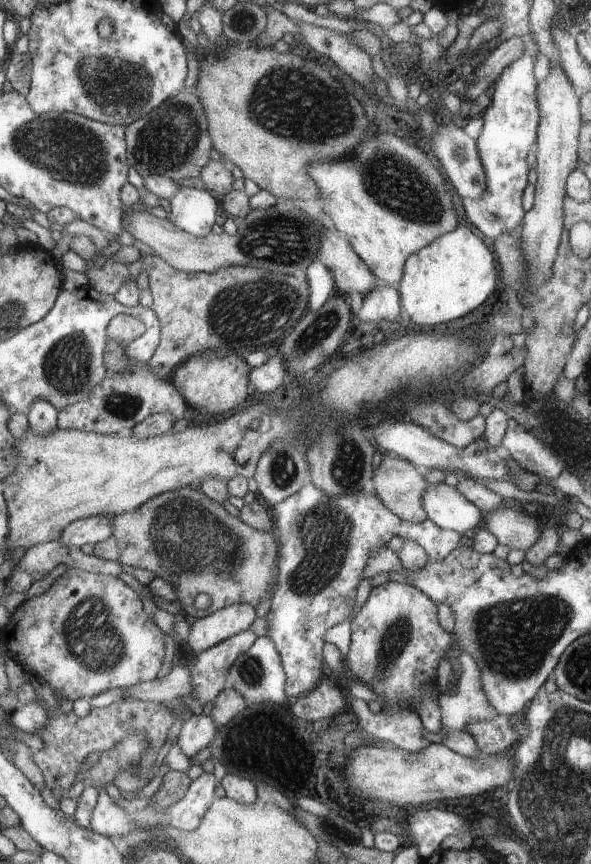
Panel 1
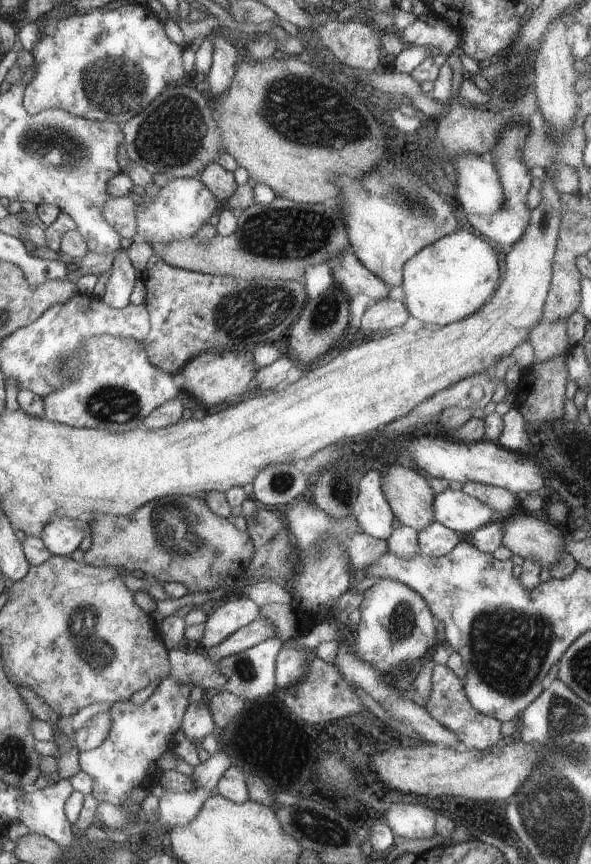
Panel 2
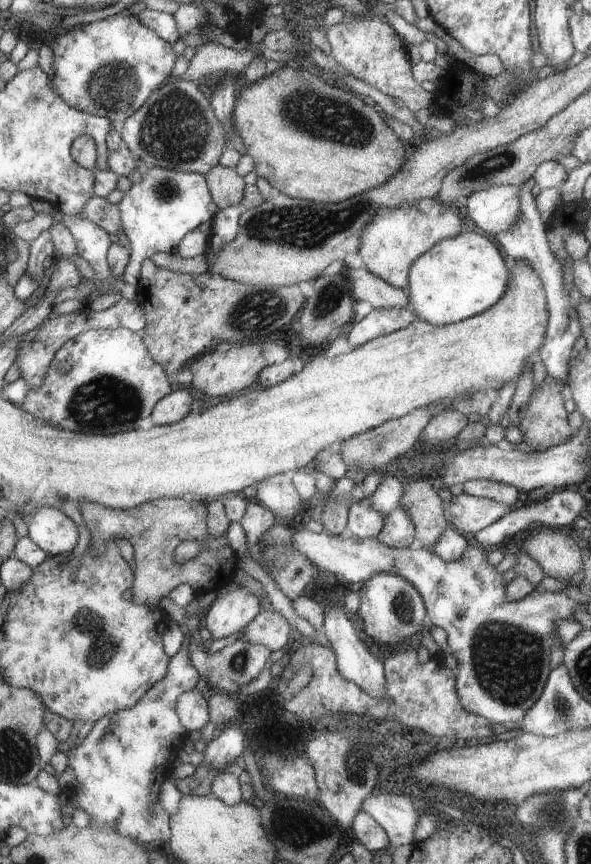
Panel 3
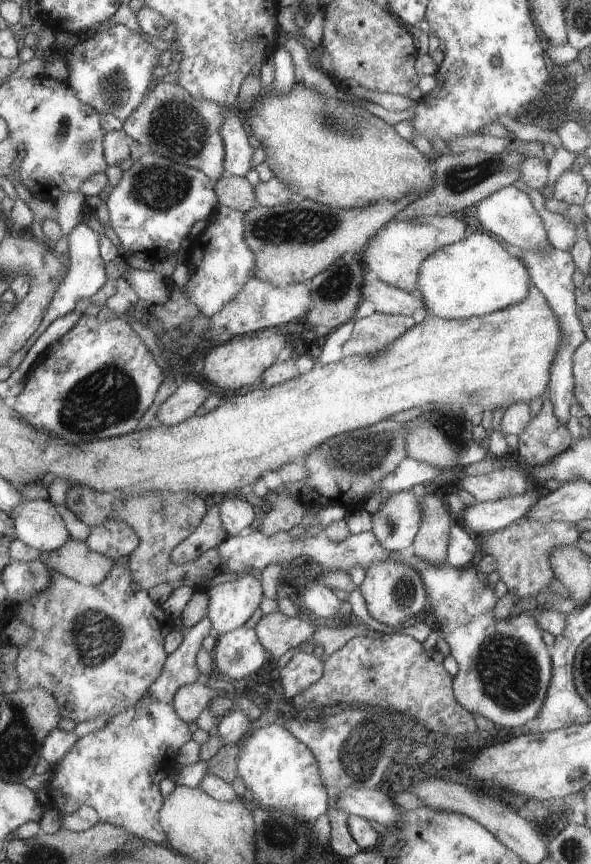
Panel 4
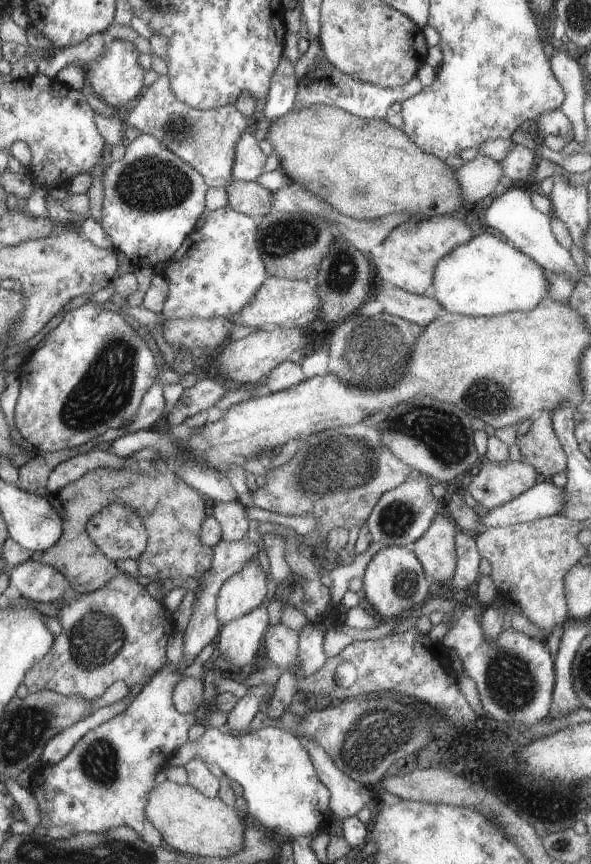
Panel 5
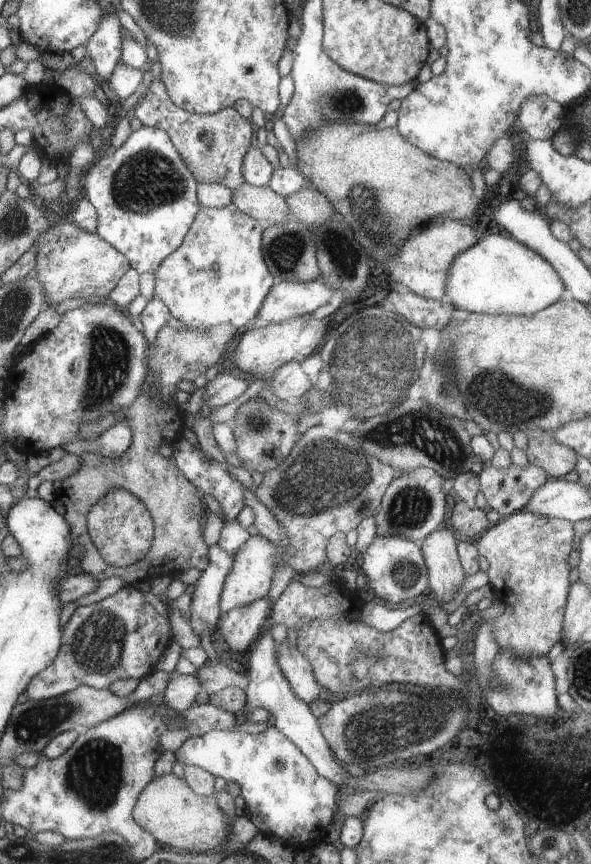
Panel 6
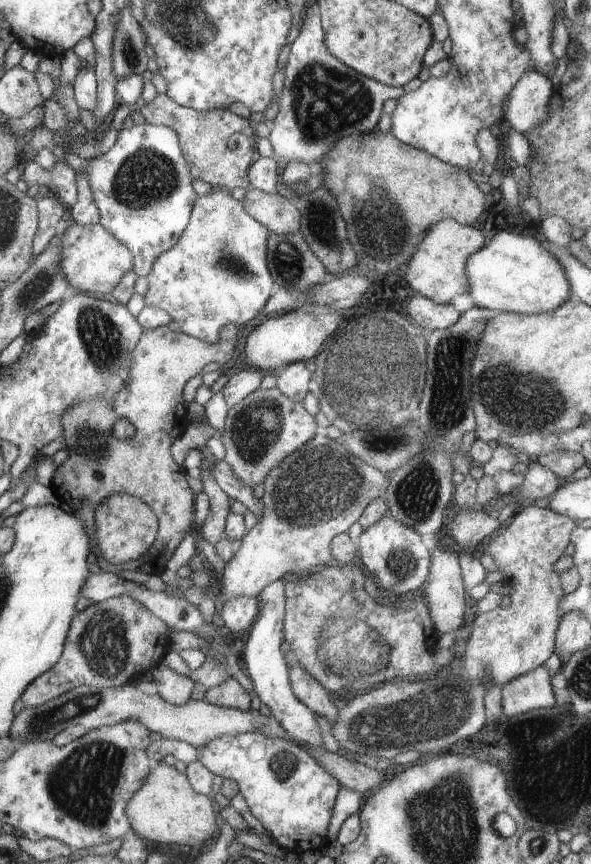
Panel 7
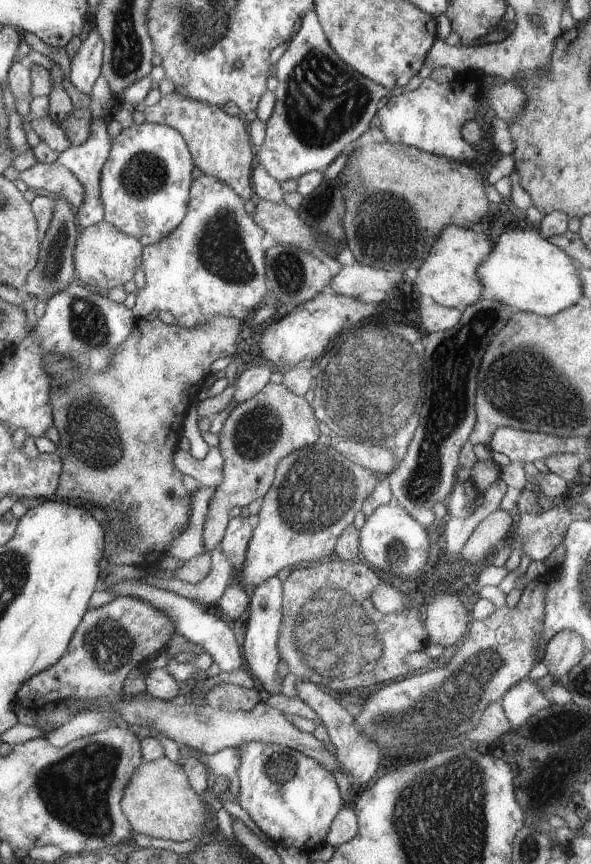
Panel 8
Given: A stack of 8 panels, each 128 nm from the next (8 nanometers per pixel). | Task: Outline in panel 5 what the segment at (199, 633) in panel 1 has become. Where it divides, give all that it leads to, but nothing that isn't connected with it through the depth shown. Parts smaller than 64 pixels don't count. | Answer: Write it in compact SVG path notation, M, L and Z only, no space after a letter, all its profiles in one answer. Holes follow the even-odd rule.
M249 562L233 574L217 596L217 619L221 626L260 607L266 598L266 567L263 562Z

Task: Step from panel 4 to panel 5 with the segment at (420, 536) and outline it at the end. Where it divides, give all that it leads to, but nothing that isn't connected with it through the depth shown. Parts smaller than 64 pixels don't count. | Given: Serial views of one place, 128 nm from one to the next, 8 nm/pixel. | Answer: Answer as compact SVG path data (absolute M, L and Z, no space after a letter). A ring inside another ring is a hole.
M437 516L433 520L432 526L425 532L416 542L410 544L410 548L415 552L417 559L425 564L426 572L430 573L432 579L435 580L436 586L444 584L451 585L452 578L456 574L457 562L457 543L456 543L456 526L442 516Z

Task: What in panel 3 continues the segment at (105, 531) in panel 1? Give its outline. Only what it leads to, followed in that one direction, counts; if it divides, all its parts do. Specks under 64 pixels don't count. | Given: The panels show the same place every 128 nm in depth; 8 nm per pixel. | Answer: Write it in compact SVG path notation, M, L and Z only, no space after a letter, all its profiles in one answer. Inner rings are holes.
M40 507L26 519L27 534L48 556L66 556L78 544L76 523L60 510Z

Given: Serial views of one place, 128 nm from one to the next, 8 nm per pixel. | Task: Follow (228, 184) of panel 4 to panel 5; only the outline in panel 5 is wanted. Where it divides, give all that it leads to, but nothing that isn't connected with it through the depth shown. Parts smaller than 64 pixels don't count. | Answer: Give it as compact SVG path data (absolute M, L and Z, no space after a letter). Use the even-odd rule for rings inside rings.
M233 179L225 189L228 195L228 205L239 213L245 213L257 219L272 212L272 192L254 181Z

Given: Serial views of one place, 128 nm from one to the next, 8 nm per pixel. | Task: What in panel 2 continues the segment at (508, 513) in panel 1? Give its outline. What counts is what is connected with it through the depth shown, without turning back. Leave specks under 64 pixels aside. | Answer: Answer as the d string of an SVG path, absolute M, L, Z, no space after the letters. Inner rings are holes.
M528 514L518 516L503 516L506 519L502 545L512 552L512 555L524 560L534 560L542 566L542 570L550 570L567 551L564 544L566 534L552 522L538 520Z

